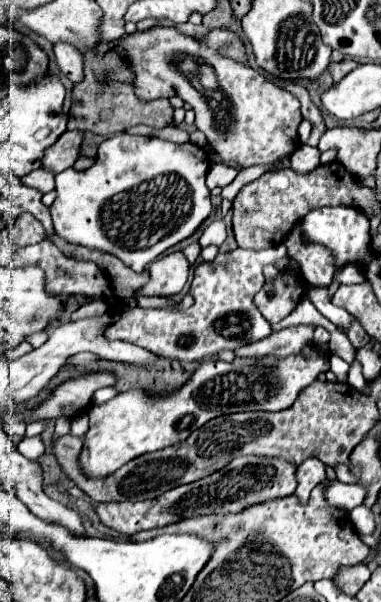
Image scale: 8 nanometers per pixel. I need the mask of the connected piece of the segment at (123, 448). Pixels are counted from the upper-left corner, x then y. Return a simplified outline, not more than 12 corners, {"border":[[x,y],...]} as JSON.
{"border":[[210,358],[160,400],[122,392],[88,410],[88,478],[186,440],[216,416],[284,410],[328,368]]}

